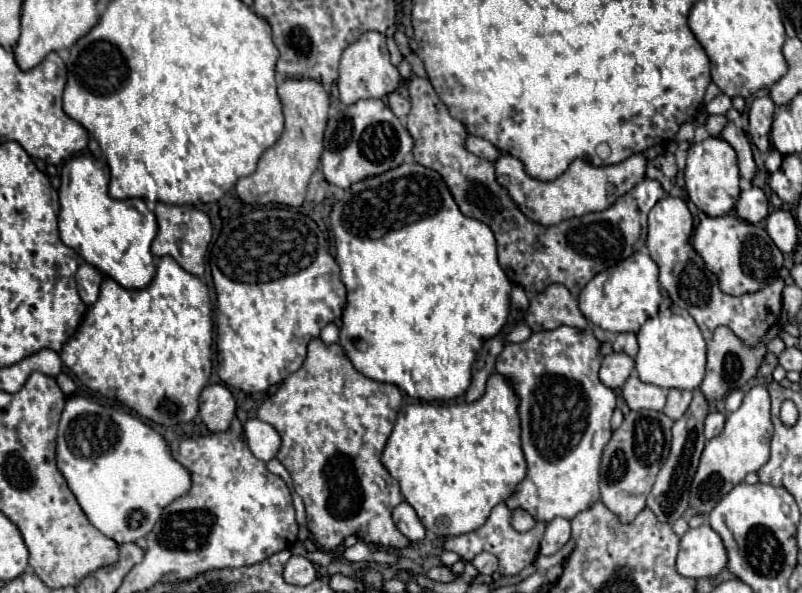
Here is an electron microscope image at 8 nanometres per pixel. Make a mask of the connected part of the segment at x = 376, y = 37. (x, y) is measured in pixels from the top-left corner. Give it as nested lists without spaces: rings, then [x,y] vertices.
[[[364,32],[356,42],[352,42],[340,60],[340,102],[350,106],[362,98],[384,98],[386,94],[394,92],[400,84],[398,68],[390,62],[390,54],[386,48],[386,36],[380,32]]]

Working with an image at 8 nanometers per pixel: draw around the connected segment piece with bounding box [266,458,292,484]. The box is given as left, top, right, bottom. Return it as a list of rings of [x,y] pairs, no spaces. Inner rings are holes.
[[[272,458],[272,460],[270,460],[266,466],[268,466],[268,470],[270,470],[272,474],[280,476],[280,478],[282,478],[286,484],[292,484],[292,478],[290,478],[288,470],[286,470],[286,468],[284,468],[284,466],[282,466],[282,464],[276,460],[276,458]]]

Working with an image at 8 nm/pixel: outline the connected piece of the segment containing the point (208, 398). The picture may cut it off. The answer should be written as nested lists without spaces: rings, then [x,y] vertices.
[[[210,384],[200,394],[200,418],[212,432],[228,430],[236,416],[236,400],[222,384]]]

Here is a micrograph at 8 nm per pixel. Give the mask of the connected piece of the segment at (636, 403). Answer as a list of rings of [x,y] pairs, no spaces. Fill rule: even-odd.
[[[632,374],[622,386],[622,398],[630,406],[630,410],[662,410],[666,404],[666,390],[642,382],[636,374]]]

